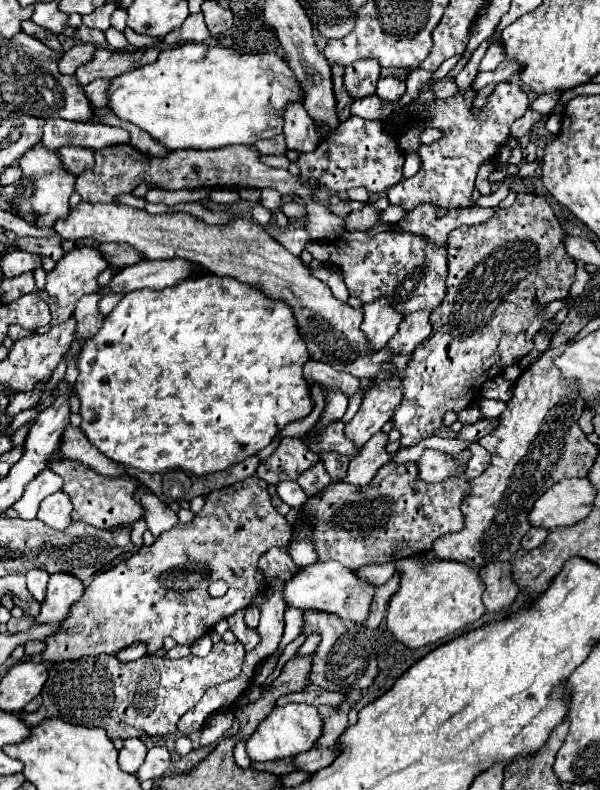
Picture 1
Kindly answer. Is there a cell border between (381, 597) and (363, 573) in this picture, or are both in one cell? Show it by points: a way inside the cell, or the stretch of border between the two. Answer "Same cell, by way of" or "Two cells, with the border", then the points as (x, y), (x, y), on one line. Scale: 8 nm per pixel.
Two cells, with the border (375, 589), (378, 589), (380, 586), (386, 584), (386, 582), (389, 582), (392, 579), (392, 576), (394, 576), (396, 570)

